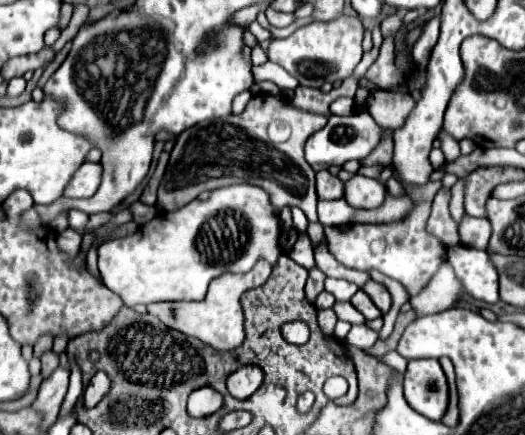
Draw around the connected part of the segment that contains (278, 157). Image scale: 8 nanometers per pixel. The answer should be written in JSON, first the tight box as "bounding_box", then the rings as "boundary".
{"bounding_box":[156,94,328,222],"boundary":[[[256,94],[242,114],[200,122],[178,136],[174,150],[170,152],[164,180],[158,188],[156,204],[170,212],[186,206],[204,190],[216,190],[230,184],[254,184],[268,190],[272,206],[298,206],[308,220],[316,222],[318,196],[314,170],[304,158],[304,142],[326,122],[328,118],[296,110],[272,94]]]}

